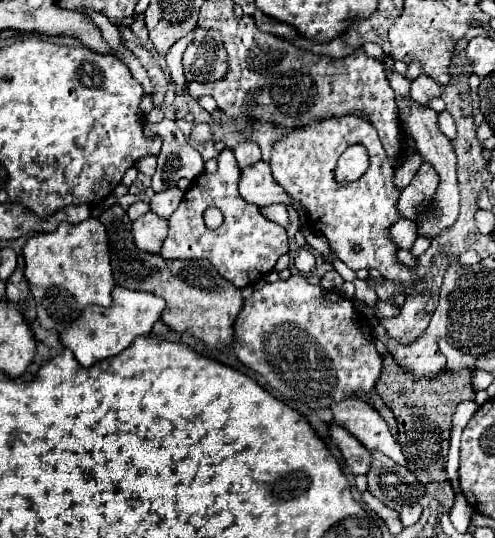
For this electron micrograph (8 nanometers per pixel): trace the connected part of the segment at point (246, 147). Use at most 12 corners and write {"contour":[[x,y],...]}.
{"contour":[[241,142],[233,152],[239,168],[261,160],[255,142]]}

